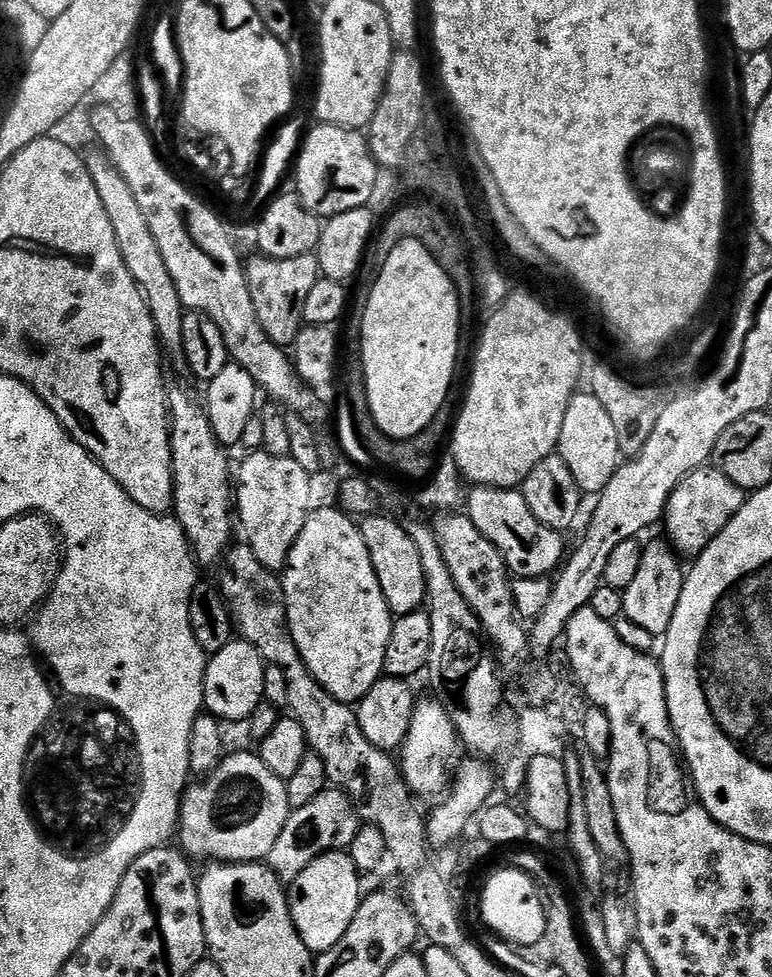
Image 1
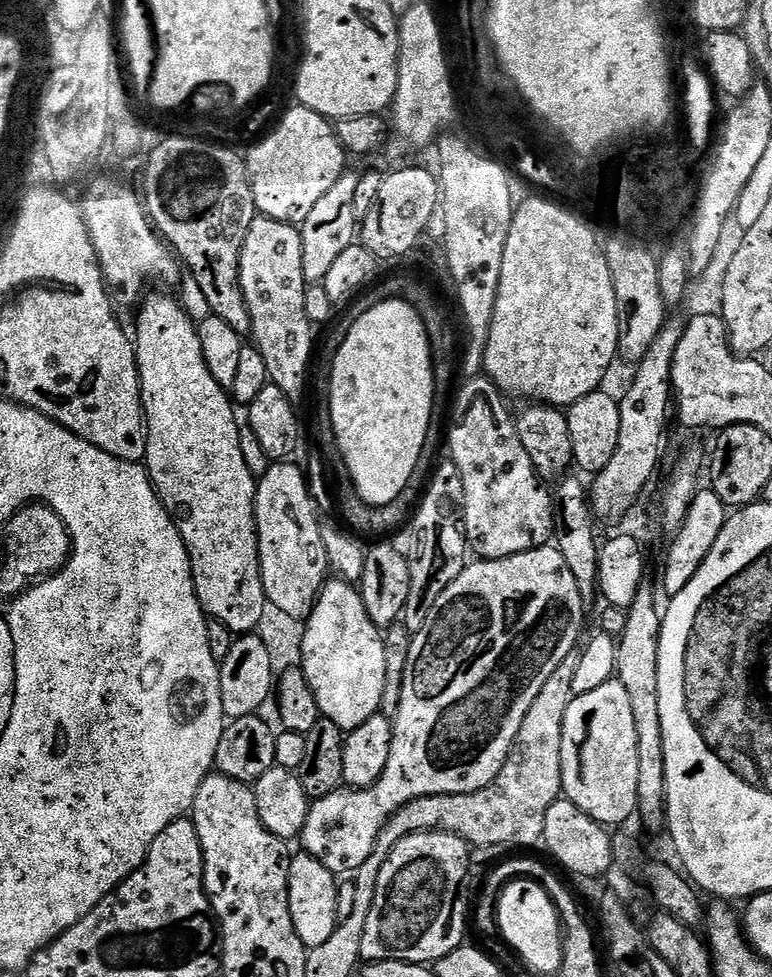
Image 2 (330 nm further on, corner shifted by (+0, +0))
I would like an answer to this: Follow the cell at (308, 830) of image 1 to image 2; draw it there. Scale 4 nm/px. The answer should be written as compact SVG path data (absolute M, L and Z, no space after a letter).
M555 546L526 550L510 558L473 559L462 570L462 574L458 574L458 578L454 578L454 582L450 582L450 586L442 590L442 595L439 596L438 602L434 602L434 610L430 610L422 630L412 636L410 658L406 662L402 682L402 694L398 702L398 710L392 720L390 762L386 762L386 770L382 770L382 778L378 778L378 782L374 782L369 788L341 786L320 800L312 800L302 833L303 851L307 855L318 858L318 862L322 862L322 866L326 866L326 870L330 870L333 874L341 874L340 872L355 874L358 866L362 866L362 862L370 858L370 850L374 850L374 842L384 823L402 806L406 806L412 800L434 794L470 794L493 784L498 778L498 770L502 770L513 744L516 743L516 735L526 718L529 706L534 702L534 698L538 698L538 690L546 686L546 678L550 678L550 674L558 670L562 658L566 658L566 654L577 651L576 643L579 642L580 631L584 628L584 612L586 612L586 606L582 602L578 582L574 582L574 574L570 574L570 566L566 566L566 558L562 558L562 554Z

